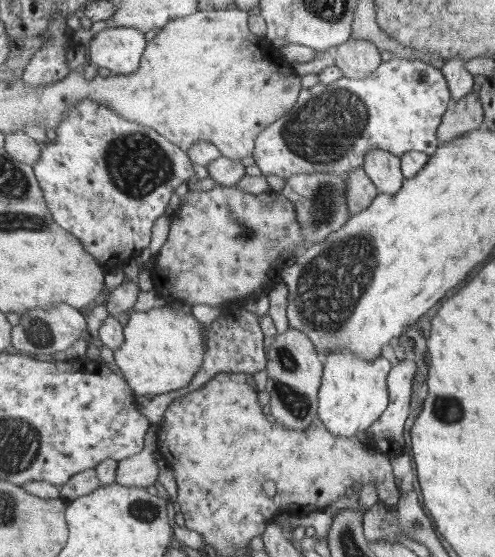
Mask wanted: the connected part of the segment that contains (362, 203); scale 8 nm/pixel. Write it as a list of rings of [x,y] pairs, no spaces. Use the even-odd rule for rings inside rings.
[[[364,167],[354,168],[348,174],[347,206],[349,206],[350,215],[354,216],[371,207],[380,191]]]

